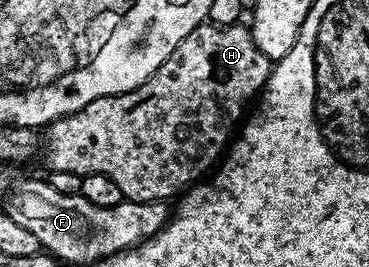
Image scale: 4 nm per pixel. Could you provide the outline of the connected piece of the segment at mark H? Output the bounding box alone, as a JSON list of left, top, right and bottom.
[41,23,273,202]

